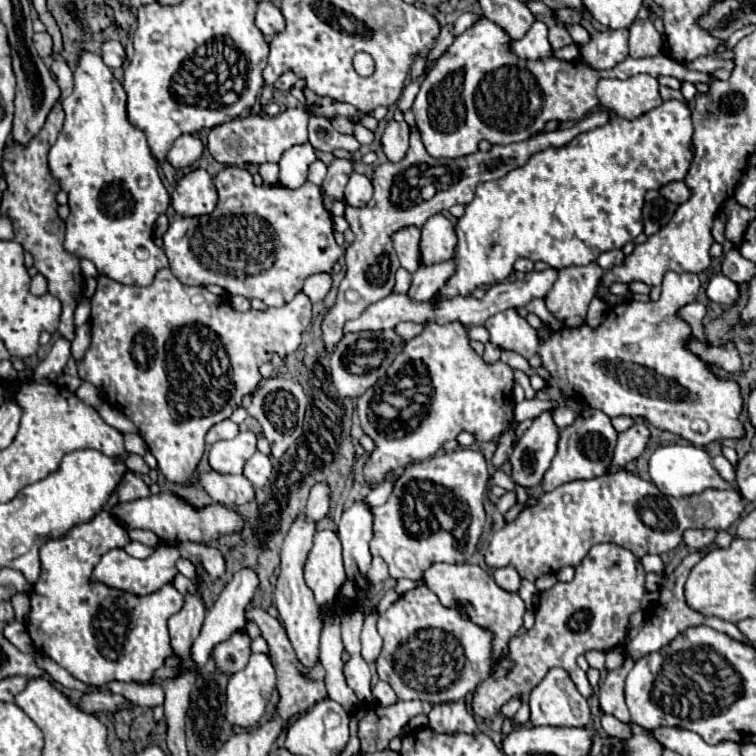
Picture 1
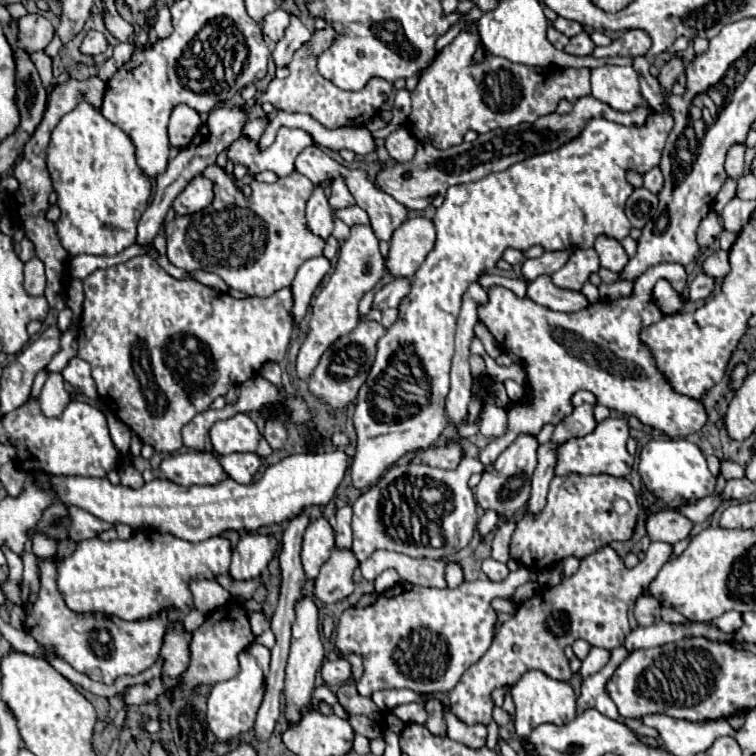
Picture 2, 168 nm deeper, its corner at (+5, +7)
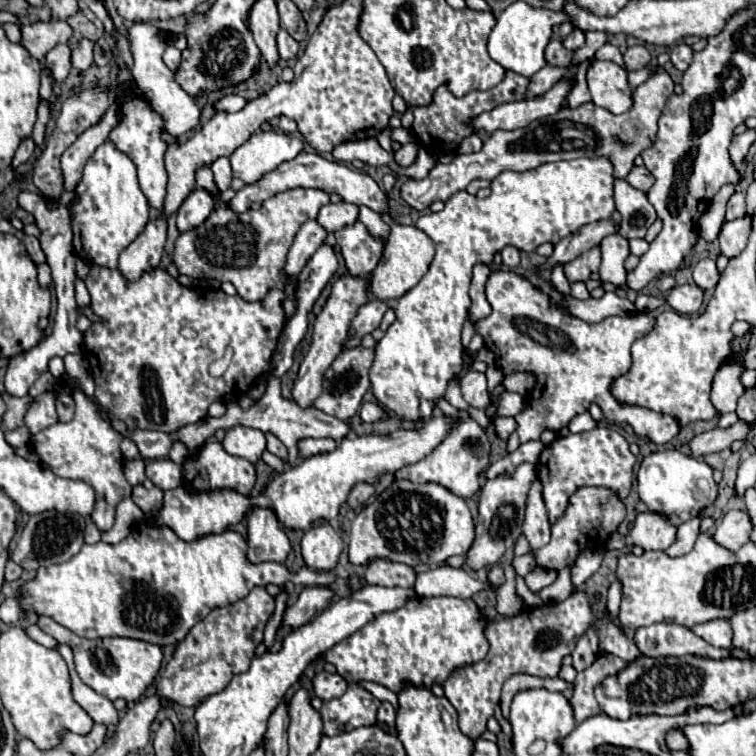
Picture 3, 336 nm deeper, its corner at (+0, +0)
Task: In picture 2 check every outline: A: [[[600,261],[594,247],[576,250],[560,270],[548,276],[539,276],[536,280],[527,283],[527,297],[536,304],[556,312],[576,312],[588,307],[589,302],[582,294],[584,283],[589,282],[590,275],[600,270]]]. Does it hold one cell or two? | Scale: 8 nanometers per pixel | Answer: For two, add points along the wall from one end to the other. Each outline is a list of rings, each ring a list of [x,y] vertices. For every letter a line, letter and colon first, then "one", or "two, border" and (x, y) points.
A: two, border (551, 277), (551, 282), (562, 289), (580, 291)

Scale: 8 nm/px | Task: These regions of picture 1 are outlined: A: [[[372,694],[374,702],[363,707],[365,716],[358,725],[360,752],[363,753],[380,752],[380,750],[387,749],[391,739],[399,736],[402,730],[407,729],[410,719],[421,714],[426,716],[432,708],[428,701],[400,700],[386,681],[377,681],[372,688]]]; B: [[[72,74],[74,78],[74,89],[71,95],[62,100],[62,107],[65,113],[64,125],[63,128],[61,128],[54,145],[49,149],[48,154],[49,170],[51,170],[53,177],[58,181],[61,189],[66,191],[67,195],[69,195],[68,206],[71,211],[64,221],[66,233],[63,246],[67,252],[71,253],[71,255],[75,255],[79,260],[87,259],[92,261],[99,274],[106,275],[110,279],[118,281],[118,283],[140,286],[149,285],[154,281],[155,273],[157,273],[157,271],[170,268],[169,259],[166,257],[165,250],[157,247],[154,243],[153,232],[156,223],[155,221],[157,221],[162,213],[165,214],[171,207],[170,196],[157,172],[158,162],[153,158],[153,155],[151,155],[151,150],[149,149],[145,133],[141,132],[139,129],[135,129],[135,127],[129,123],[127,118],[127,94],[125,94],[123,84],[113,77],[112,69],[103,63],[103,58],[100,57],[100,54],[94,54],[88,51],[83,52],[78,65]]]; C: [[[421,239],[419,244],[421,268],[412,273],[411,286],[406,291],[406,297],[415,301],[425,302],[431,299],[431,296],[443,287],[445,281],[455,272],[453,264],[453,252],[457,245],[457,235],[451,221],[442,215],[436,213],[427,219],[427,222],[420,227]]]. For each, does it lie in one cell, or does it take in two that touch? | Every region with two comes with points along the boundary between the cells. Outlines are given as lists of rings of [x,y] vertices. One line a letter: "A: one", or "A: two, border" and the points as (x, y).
A: two, border (399, 699), (390, 705), (373, 703)
B: one
C: two, border (451, 260), (436, 262), (422, 266)

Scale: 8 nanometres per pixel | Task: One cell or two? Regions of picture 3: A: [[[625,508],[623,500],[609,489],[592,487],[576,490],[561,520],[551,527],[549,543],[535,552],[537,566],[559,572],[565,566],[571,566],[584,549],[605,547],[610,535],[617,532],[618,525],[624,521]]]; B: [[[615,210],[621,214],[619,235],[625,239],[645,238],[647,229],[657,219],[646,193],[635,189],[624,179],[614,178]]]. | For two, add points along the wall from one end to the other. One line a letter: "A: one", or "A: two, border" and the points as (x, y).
A: one
B: one

